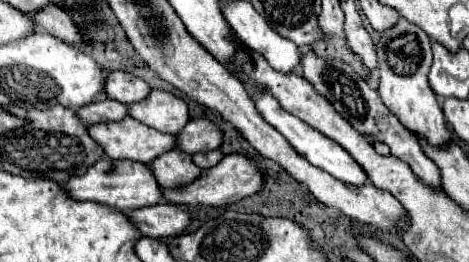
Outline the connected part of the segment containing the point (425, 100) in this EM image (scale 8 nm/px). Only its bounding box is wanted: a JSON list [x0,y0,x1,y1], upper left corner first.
[377,17,451,145]

